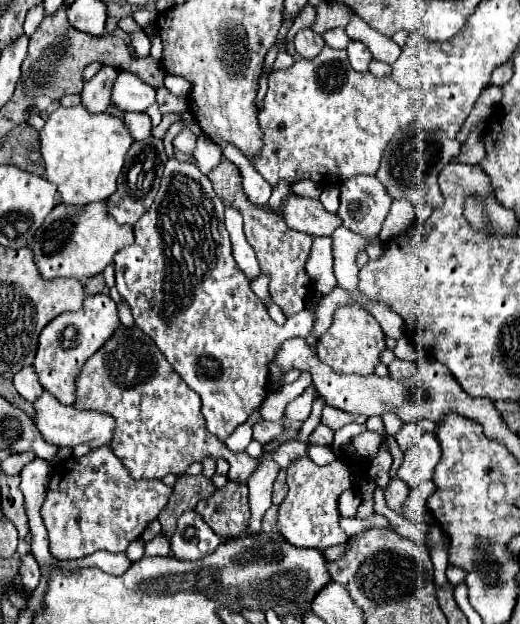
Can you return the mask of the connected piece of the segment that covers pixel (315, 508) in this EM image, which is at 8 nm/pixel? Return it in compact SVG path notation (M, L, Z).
M308 457L294 461L286 471L288 495L278 507L278 521L276 521L278 533L284 535L288 543L302 549L324 551L326 547L346 543L348 535L340 529L338 497L342 491L360 485L364 479L366 479L366 465L362 465L362 477L360 477L360 467L356 467L354 463L346 463L346 459L340 459L326 467L318 467Z

